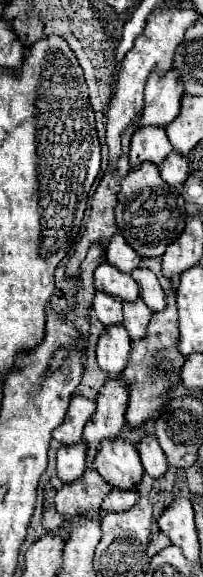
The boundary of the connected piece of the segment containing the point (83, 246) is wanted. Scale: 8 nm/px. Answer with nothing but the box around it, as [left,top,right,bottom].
[66,120,140,276]

